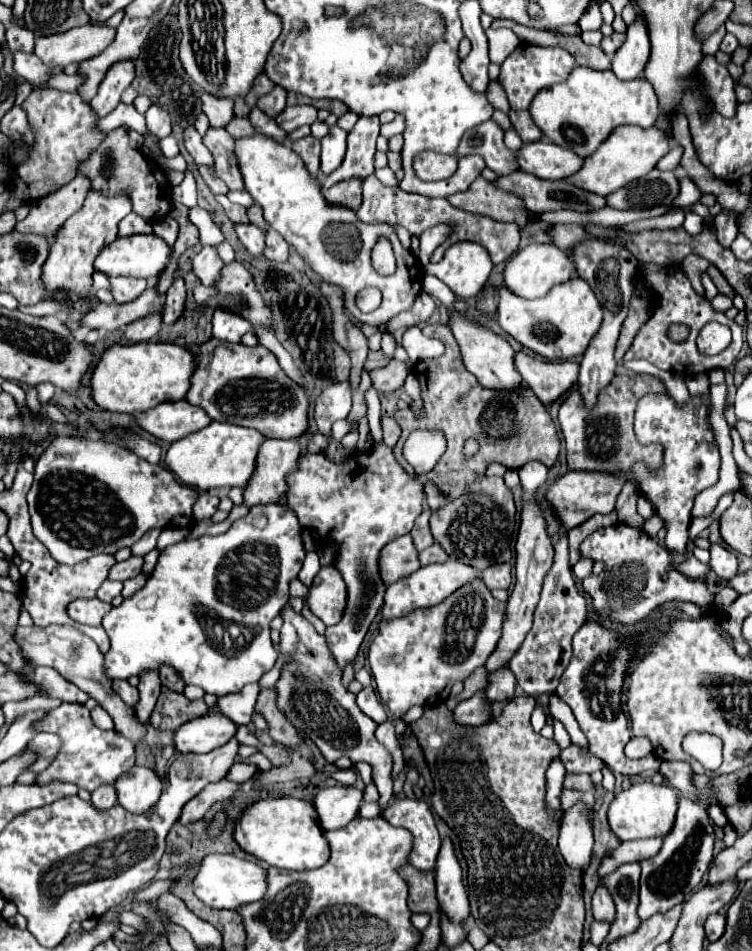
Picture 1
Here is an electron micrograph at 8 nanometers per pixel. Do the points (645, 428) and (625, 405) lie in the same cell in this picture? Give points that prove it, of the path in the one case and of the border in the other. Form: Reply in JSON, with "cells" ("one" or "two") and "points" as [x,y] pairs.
{"cells":"two","points":[[663,464],[663,445],[641,444],[638,441],[638,438],[636,437],[634,423],[637,404],[643,396],[649,394],[667,394]]}

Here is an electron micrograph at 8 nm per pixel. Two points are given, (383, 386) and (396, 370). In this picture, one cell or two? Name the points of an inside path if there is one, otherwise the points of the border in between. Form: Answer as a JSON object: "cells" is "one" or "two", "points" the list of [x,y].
{"cells":"one","points":[[384,387]]}

